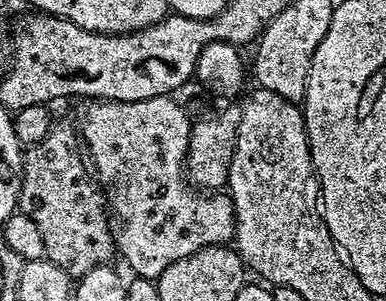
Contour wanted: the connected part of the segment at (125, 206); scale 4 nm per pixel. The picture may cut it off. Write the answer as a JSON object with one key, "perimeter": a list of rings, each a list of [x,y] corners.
{"perimeter":[[[162,96],[160,98],[146,98],[144,101],[138,102],[112,102],[110,100],[103,101],[92,101],[85,104],[86,107],[80,115],[80,125],[78,129],[83,139],[89,160],[90,157],[94,163],[96,169],[95,176],[97,180],[101,181],[109,187],[106,189],[106,195],[108,198],[108,207],[112,216],[114,224],[114,242],[115,248],[124,257],[129,267],[134,271],[132,272],[135,276],[144,279],[157,280],[162,275],[164,269],[168,265],[175,264],[178,260],[183,260],[184,257],[190,257],[192,253],[199,252],[200,249],[214,247],[214,246],[225,246],[229,244],[234,237],[235,231],[235,209],[232,205],[229,194],[225,192],[217,193],[199,193],[197,190],[183,178],[184,171],[182,164],[185,164],[188,137],[190,136],[190,125],[192,122],[191,116],[188,117],[187,113],[175,102],[176,99],[173,96]]]}

